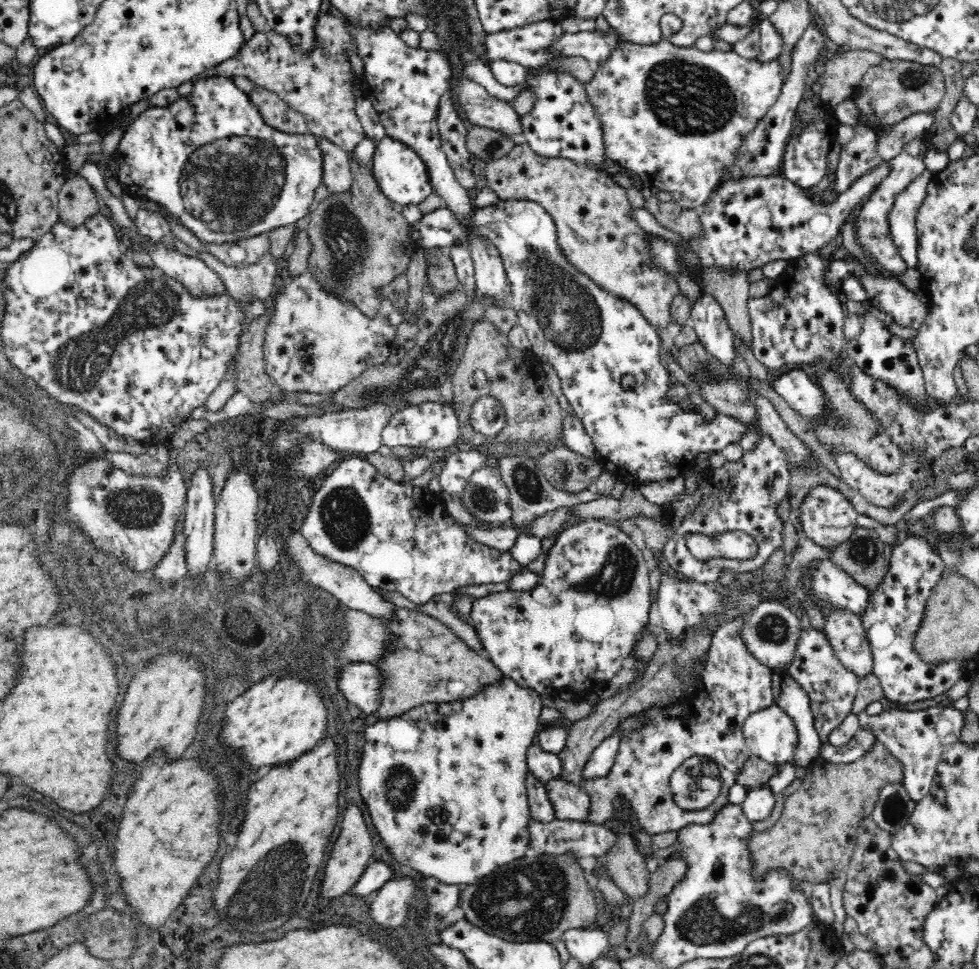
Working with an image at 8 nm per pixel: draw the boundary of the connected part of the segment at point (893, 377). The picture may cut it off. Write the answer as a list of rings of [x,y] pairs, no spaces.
[[[869,299],[866,303],[868,303],[868,306],[862,314],[848,314],[845,318],[844,332],[849,355],[868,374],[880,376],[880,378],[888,380],[888,383],[902,387],[914,399],[928,397],[925,392],[922,366],[914,343],[904,340],[902,336],[898,336],[894,332],[890,332],[888,326],[895,322],[892,312],[886,311],[874,300]]]

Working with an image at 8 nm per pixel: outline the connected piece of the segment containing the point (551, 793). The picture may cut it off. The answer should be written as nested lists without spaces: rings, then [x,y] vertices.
[[[560,779],[547,782],[548,797],[557,812],[557,818],[566,820],[586,821],[586,810],[588,810],[588,796],[583,790]]]

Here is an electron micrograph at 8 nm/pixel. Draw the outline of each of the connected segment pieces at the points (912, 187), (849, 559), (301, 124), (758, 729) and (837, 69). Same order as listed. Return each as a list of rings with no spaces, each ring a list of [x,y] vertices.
[[[924,169],[895,198],[889,216],[892,228],[892,239],[902,254],[907,267],[916,268],[917,260],[917,229],[915,218],[927,195],[927,188],[932,180],[934,170]]]
[[[857,526],[852,530],[852,534],[837,546],[831,560],[874,593],[883,584],[885,574],[890,566],[889,550],[890,547],[884,543],[878,531]]]
[[[258,85],[250,95],[262,111],[263,117],[272,126],[291,131],[292,134],[313,134],[304,115],[288,107],[278,95]]]
[[[775,702],[748,716],[743,723],[742,733],[745,736],[745,745],[751,756],[766,760],[768,763],[784,765],[794,763],[796,750],[800,748],[800,733],[796,727],[796,720],[784,711],[782,706]]]
[[[869,48],[845,49],[837,57],[830,56],[823,73],[825,81],[818,87],[819,97],[831,107],[842,104],[853,94],[868,66],[876,65],[882,57]]]

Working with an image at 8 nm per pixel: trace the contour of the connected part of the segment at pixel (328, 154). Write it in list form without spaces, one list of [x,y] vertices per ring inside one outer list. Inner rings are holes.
[[[316,135],[316,142],[321,154],[323,184],[330,192],[347,190],[352,182],[348,152],[339,143],[332,142],[331,138],[323,135]]]

